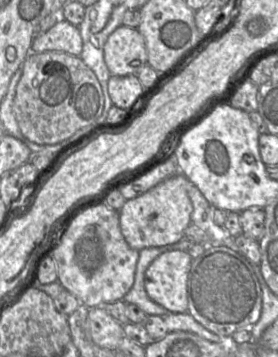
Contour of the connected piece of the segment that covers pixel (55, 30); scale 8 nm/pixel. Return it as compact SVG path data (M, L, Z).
M59 20L43 35L33 39L31 51L42 53L45 51L66 52L80 56L83 48L82 37L77 26L66 20Z

